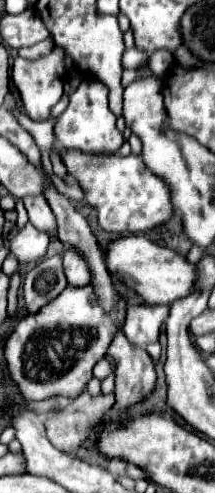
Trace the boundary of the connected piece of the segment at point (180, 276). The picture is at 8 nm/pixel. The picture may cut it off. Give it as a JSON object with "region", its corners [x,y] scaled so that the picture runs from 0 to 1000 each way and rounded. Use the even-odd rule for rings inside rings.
{"region":[[[665,477],[553,481],[498,497],[498,546],[516,558],[563,566],[591,582],[628,586],[693,619],[795,619],[907,590],[916,542],[870,529],[870,521],[702,493]]]}

